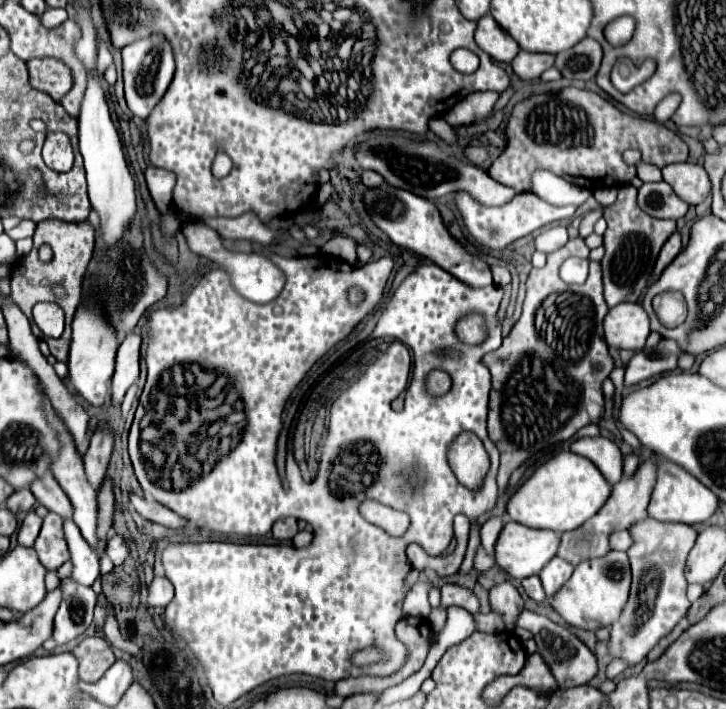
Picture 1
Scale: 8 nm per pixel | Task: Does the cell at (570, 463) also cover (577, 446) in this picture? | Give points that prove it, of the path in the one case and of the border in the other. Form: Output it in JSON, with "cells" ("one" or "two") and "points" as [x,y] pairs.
{"cells":"two","points":[[570,449],[573,453],[592,461],[605,476],[605,479],[612,484]]}

